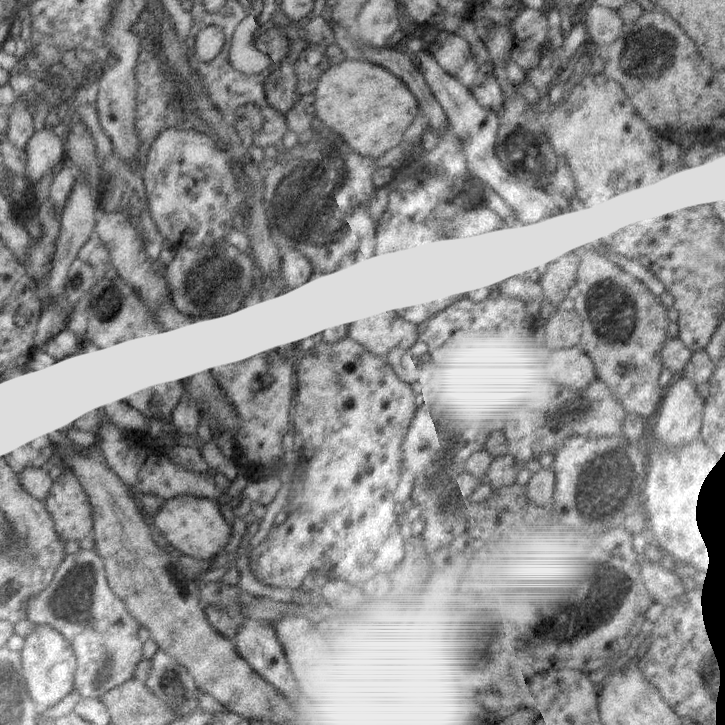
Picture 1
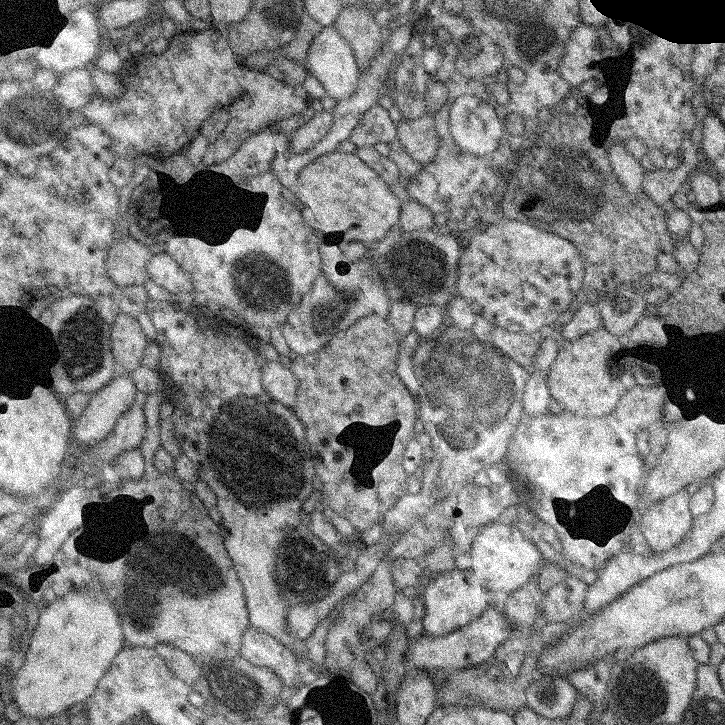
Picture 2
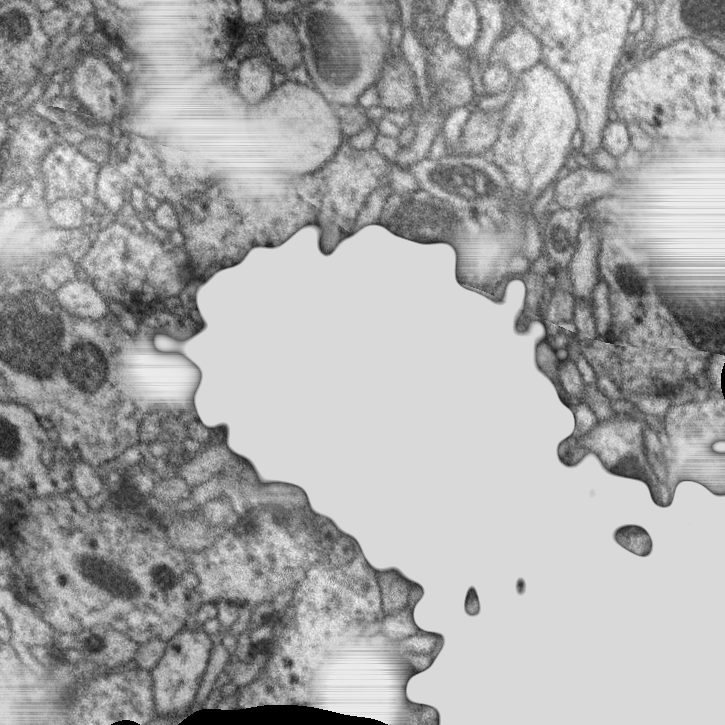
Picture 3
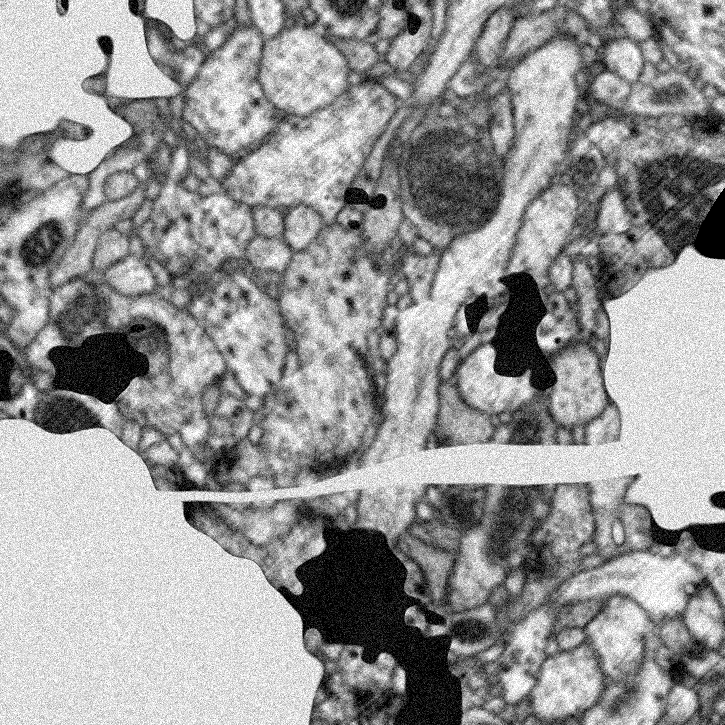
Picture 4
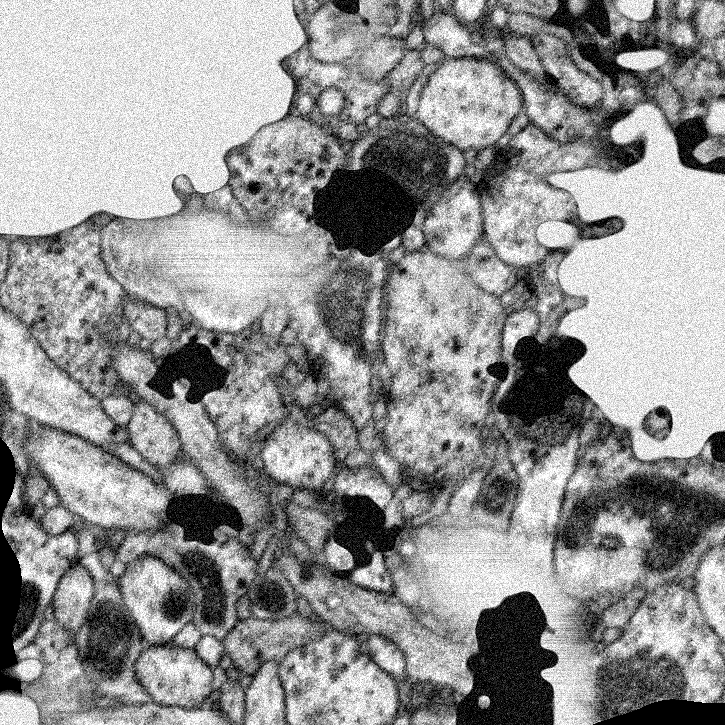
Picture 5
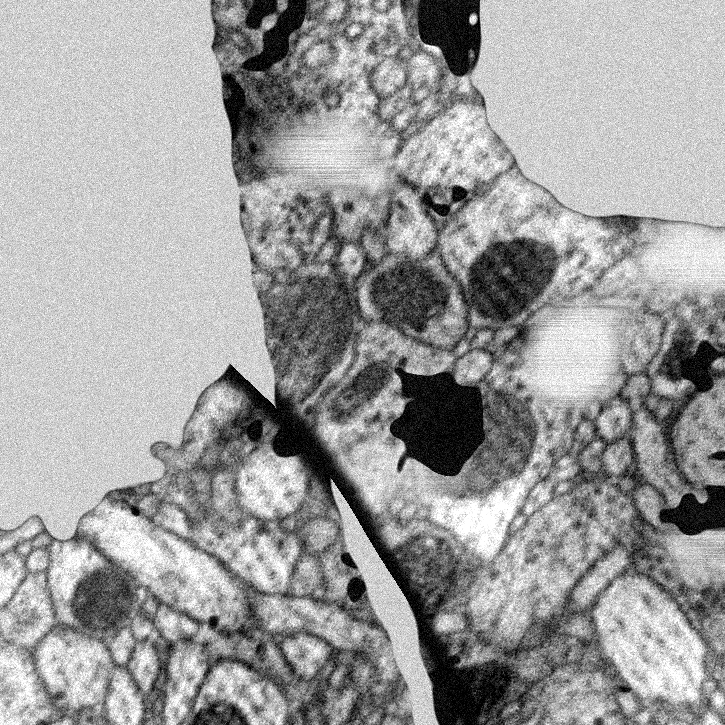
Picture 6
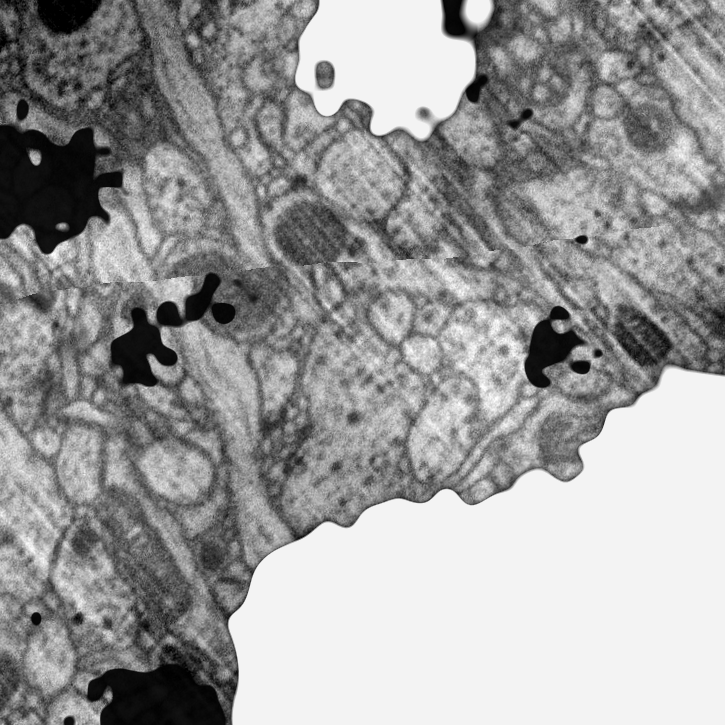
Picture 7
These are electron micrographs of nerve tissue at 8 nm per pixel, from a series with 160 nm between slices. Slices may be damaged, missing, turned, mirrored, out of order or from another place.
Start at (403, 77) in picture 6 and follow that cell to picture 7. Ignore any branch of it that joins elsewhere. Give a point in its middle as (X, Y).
(270, 119)

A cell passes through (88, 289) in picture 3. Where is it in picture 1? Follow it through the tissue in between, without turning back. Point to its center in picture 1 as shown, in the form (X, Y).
(570, 367)

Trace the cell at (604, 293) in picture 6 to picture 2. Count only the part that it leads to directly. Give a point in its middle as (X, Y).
(162, 271)

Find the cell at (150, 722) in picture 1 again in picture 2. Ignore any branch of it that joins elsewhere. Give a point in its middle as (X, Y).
(492, 686)

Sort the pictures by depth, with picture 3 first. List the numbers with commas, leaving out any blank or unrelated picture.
3, 4, 7, 1, 5, 2, 6

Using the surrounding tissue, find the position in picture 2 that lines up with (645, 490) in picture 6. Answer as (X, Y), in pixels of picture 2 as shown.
(94, 480)

